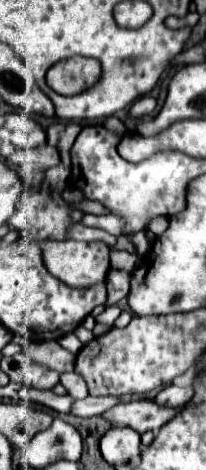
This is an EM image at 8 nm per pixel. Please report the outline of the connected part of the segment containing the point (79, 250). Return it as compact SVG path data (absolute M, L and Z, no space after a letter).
M43 241L45 267L69 287L91 287L109 273L109 247L105 243Z

